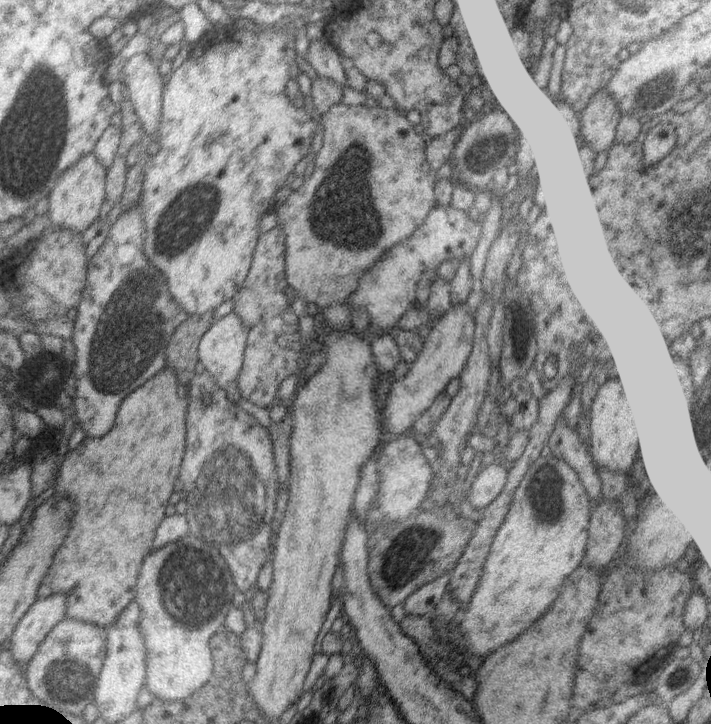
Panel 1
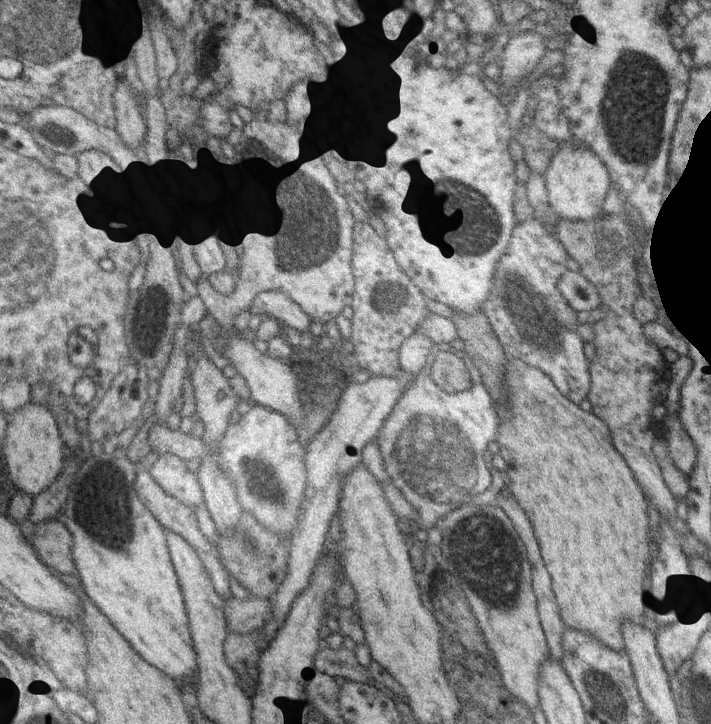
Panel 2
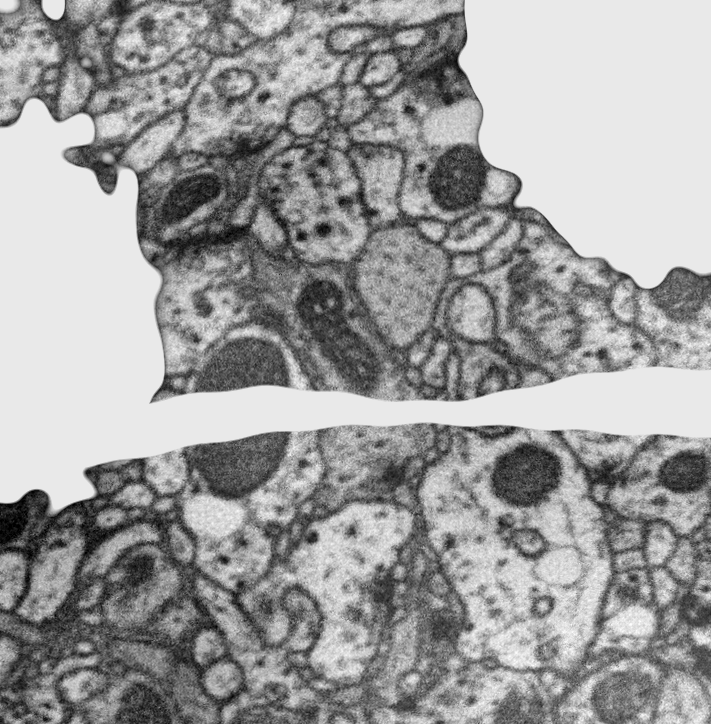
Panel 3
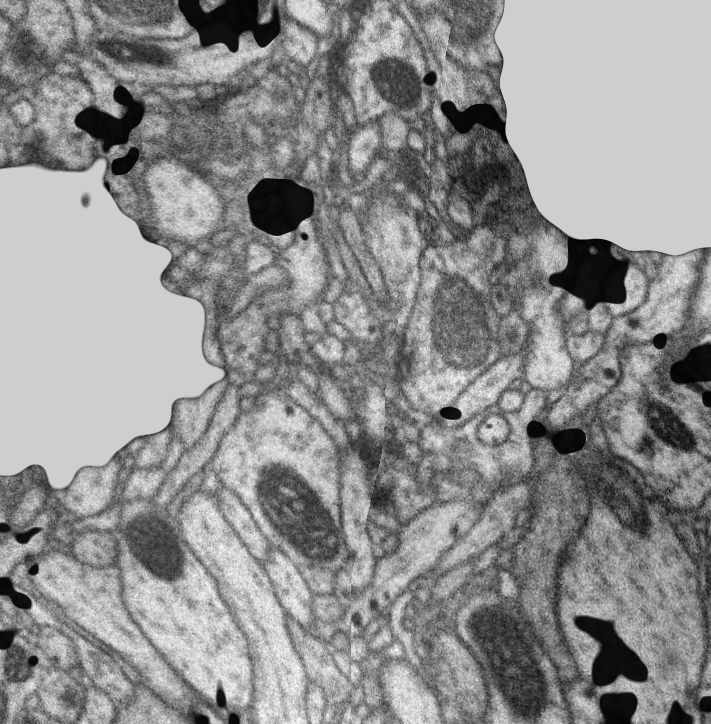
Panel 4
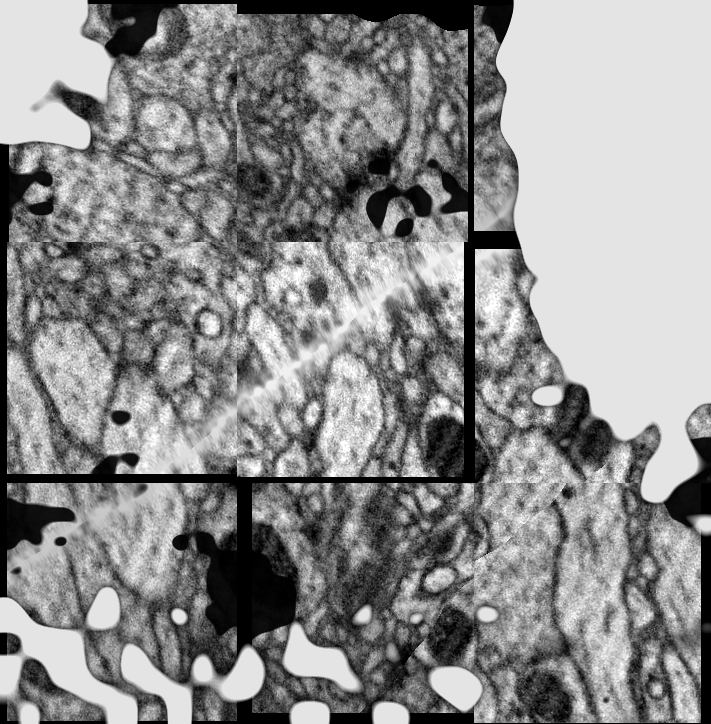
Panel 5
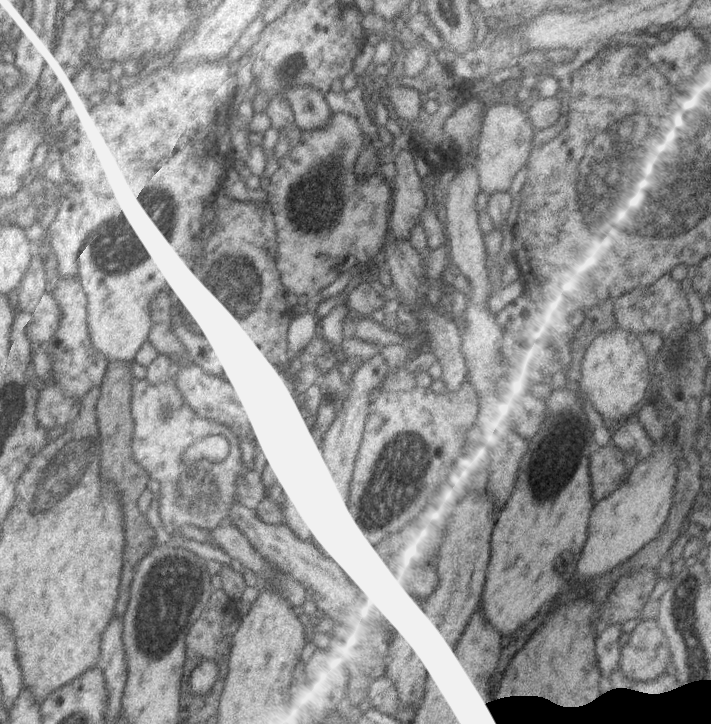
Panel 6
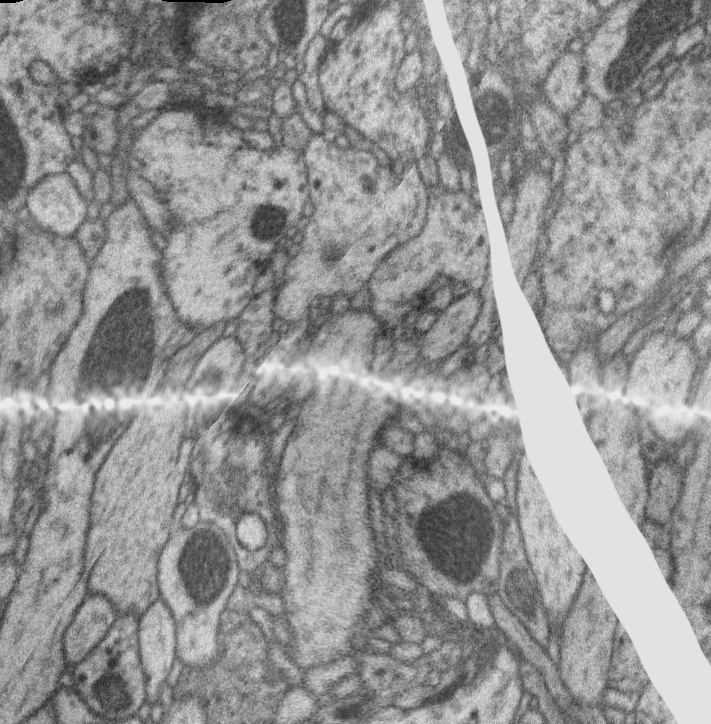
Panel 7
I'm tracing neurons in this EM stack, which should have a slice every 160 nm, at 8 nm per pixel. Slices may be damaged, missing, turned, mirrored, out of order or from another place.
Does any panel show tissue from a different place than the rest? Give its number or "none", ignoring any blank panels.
3

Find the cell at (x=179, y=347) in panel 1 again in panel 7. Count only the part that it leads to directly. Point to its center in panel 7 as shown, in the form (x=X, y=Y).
(x=182, y=365)

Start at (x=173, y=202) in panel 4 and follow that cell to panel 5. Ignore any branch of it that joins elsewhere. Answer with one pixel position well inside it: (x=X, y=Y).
(x=163, y=124)

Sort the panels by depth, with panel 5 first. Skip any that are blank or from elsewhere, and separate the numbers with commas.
5, 7, 1, 2, 6, 4

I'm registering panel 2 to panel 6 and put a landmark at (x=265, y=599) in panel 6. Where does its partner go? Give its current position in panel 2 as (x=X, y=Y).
(x=399, y=589)

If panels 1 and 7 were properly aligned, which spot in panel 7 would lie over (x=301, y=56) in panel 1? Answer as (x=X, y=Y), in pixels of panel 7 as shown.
(x=276, y=121)

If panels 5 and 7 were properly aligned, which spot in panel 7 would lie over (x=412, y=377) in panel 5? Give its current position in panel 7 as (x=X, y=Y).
(x=264, y=321)

